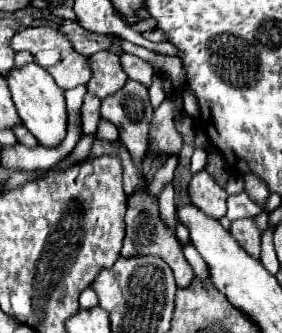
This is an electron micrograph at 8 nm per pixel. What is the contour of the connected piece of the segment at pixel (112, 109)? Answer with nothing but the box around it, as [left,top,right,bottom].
[100,81,152,167]

